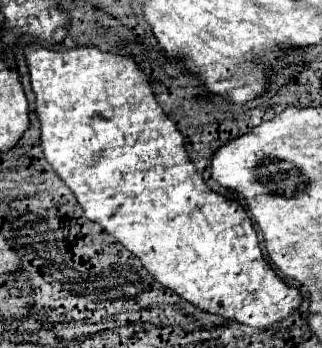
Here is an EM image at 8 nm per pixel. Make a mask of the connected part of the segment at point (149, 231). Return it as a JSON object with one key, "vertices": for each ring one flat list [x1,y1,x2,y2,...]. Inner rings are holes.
{"vertices":[[29,44,29,52,25,52,25,60,29,66,29,76,31,76,31,86,35,92,35,112,41,124,41,148,43,148,43,156,49,162,49,166,55,170,55,174,65,182,65,186,75,194,77,202,81,204,81,208,85,210,85,216,97,224,101,224,111,236,115,236,129,252,133,252,143,266,149,270,149,274,163,284,165,288,177,292,181,298,185,298,187,302,195,304,201,310,219,314,227,320,237,320,241,324,249,324,253,328,265,328,271,326,275,322,279,322,281,318,289,316,299,304,301,304,301,296,295,288,289,288,283,280,277,278,277,274,271,270,271,266,265,262,259,242,257,242,257,234,253,230,251,218,247,216,245,208,239,202,231,202,229,198,215,194,205,182,203,178,197,174,195,166,191,164,185,148,183,148,183,136,181,132,175,128,175,124,163,114,161,106,155,100,155,94,151,90,151,84,147,80,147,76,143,74,143,70,135,64,133,56,129,54,121,54,121,52,101,52,97,46,93,44,83,44,83,46,75,46,71,50,61,50,55,52,51,48,45,48,41,44]]}

